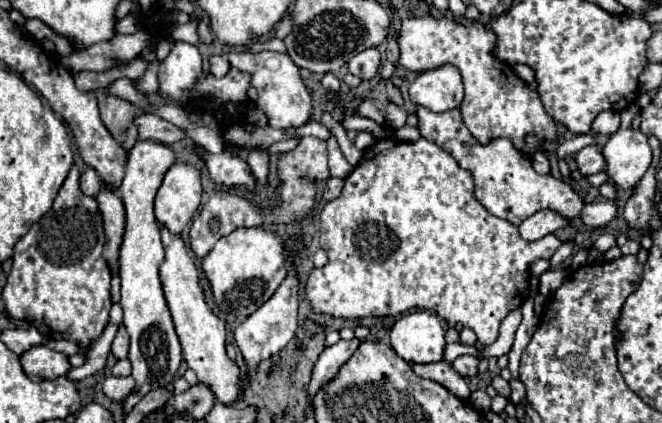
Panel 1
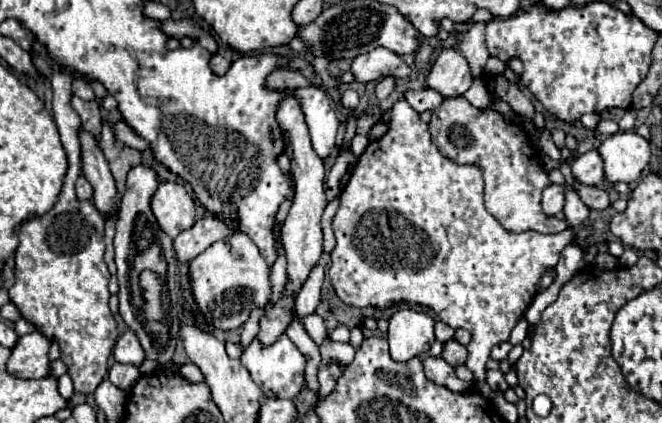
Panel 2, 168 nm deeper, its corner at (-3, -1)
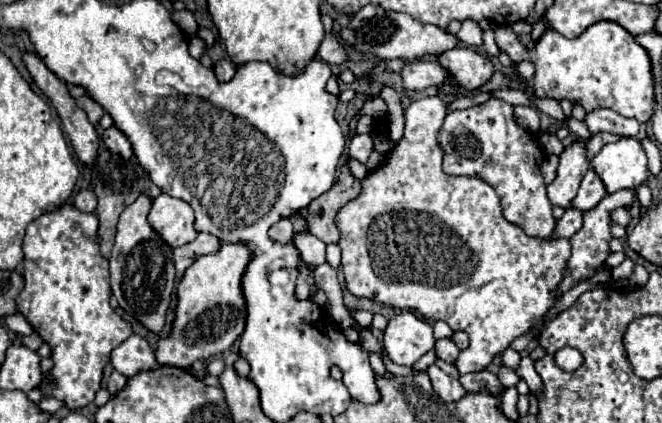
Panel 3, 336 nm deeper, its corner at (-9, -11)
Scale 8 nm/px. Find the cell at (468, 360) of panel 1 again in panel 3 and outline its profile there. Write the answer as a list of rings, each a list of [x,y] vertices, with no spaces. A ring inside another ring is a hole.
[[[441,338],[441,340],[435,342],[435,352],[437,352],[437,356],[439,356],[441,360],[453,364],[455,358],[457,358],[457,354],[459,354],[459,348],[455,346],[453,340],[449,340],[449,338]]]

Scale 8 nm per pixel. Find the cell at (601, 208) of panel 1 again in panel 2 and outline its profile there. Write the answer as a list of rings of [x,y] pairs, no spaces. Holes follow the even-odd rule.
[[[565,186],[565,220],[569,226],[579,226],[581,222],[589,220],[589,208],[581,202],[581,198],[575,194],[573,188]]]

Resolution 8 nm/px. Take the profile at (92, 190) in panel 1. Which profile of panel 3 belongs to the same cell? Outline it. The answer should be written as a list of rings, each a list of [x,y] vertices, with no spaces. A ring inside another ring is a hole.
[[[83,190],[75,196],[73,206],[81,212],[95,212],[95,194],[91,190]]]

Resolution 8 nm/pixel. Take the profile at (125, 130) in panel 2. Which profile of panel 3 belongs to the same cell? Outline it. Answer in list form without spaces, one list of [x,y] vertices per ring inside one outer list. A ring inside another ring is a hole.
[[[111,126],[111,128],[107,128],[107,130],[103,132],[103,142],[105,142],[105,146],[107,146],[109,152],[115,152],[115,154],[127,158],[127,160],[133,156],[133,150],[131,150],[129,140],[127,140],[125,134],[123,134],[121,130],[117,130],[115,126]]]

